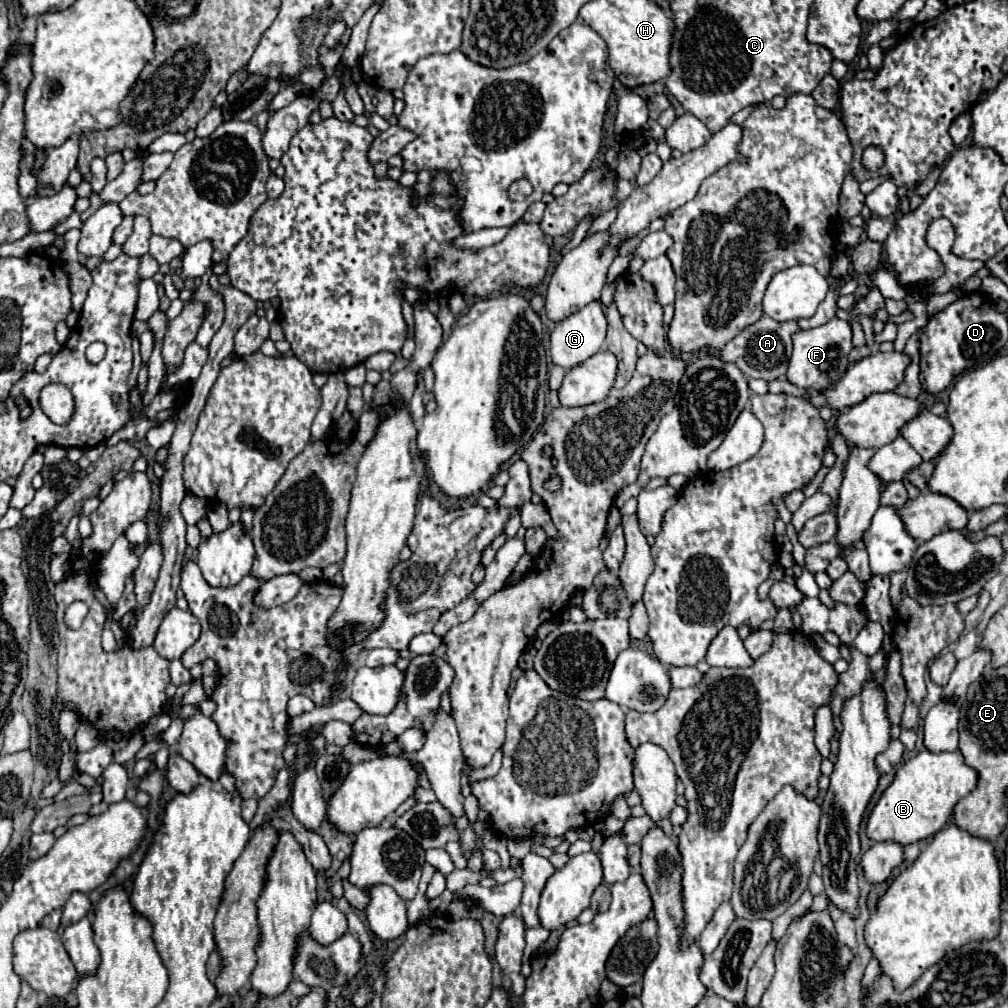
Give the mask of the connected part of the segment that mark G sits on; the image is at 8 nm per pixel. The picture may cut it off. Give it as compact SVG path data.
M593 301L581 311L569 315L555 325L551 333L551 359L563 369L571 369L591 355L595 355L605 341L607 321L603 315L603 305Z

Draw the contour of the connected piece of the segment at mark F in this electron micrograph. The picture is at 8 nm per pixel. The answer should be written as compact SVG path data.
M833 317L819 327L793 333L793 355L789 359L787 379L793 385L809 391L821 391L827 385L835 383L847 371L847 355L853 349L851 335L853 333L849 321L843 321L839 317Z

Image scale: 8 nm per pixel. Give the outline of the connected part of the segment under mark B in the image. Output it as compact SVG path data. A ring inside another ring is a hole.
M921 749L915 757L907 759L897 769L895 779L871 809L865 833L871 841L893 841L899 845L929 839L939 829L943 829L943 825L951 817L955 803L969 791L973 791L975 785L977 773L969 765L965 765L959 751L931 753L927 749Z

